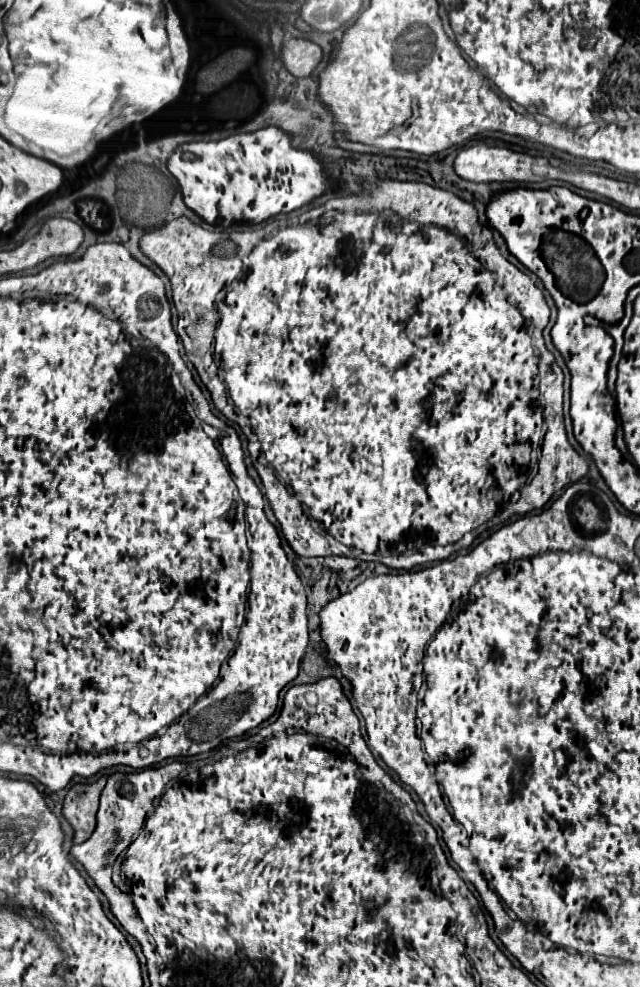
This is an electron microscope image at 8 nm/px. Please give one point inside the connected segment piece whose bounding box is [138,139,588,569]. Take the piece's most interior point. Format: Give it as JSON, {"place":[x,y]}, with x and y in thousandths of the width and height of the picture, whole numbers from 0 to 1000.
{"place":[572,407]}

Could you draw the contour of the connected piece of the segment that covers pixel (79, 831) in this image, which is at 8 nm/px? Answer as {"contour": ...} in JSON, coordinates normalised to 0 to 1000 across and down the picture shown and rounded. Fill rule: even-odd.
{"contour":[[[156,787],[141,795],[116,795],[103,803],[97,824],[116,838],[116,854],[128,854],[147,844],[153,807],[163,795],[166,795],[166,787]]]}

